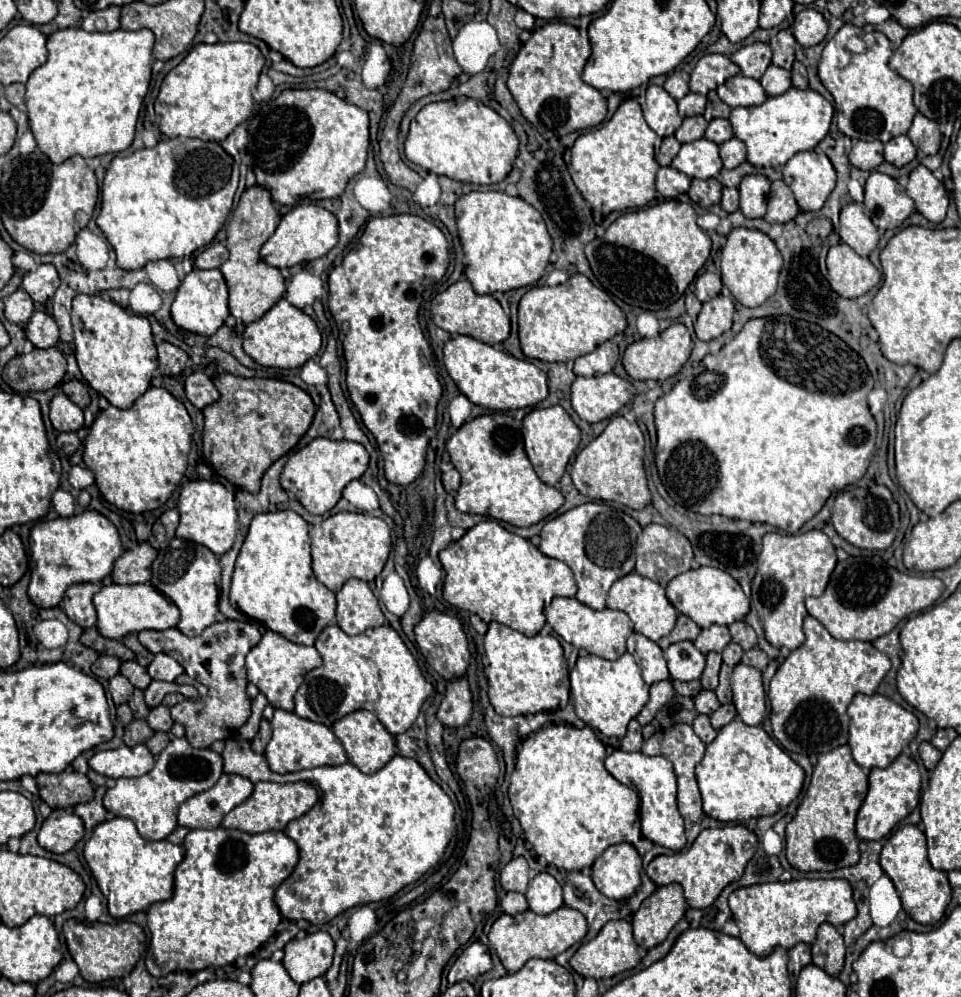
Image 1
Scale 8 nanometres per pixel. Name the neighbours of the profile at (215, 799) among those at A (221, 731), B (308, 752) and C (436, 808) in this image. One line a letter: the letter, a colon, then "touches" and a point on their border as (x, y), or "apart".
A: apart
B: apart
C: touches (242, 776)

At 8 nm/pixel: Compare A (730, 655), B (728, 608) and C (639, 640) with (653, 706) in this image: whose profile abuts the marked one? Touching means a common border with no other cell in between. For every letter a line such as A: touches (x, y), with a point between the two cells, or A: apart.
A: apart
B: apart
C: touches (659, 681)

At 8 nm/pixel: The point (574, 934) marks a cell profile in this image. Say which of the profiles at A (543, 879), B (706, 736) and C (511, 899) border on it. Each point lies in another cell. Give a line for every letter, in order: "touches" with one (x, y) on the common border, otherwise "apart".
A: touches (546, 913)
B: apart
C: touches (516, 913)

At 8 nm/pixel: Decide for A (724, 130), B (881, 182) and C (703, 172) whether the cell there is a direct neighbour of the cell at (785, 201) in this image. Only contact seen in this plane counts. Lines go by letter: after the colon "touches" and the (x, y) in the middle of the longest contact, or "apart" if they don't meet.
A: apart
B: apart
C: apart

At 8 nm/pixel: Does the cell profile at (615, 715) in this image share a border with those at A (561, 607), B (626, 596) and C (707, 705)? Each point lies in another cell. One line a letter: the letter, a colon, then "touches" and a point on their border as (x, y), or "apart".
A: touches (603, 657)
B: apart
C: apart

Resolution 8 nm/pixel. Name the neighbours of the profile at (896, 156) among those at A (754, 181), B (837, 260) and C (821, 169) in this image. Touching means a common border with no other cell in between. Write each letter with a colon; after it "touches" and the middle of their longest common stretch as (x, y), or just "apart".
A: apart
B: apart
C: apart

